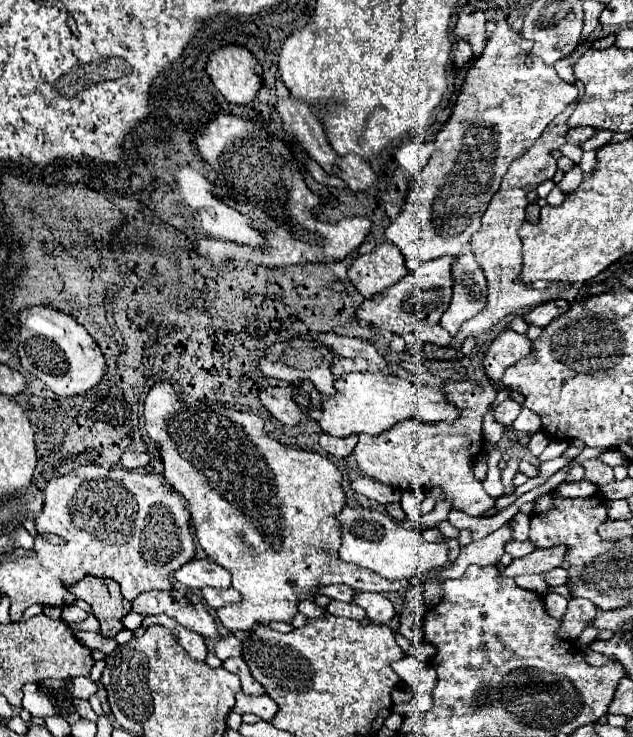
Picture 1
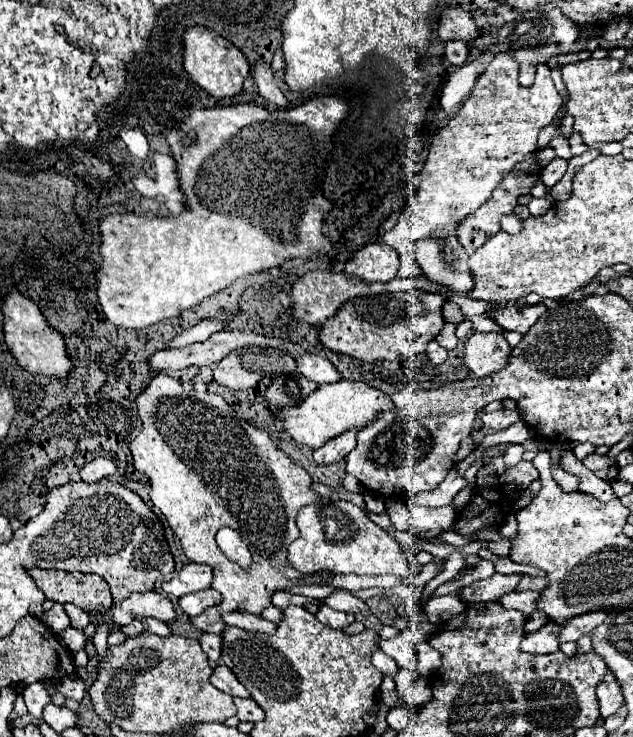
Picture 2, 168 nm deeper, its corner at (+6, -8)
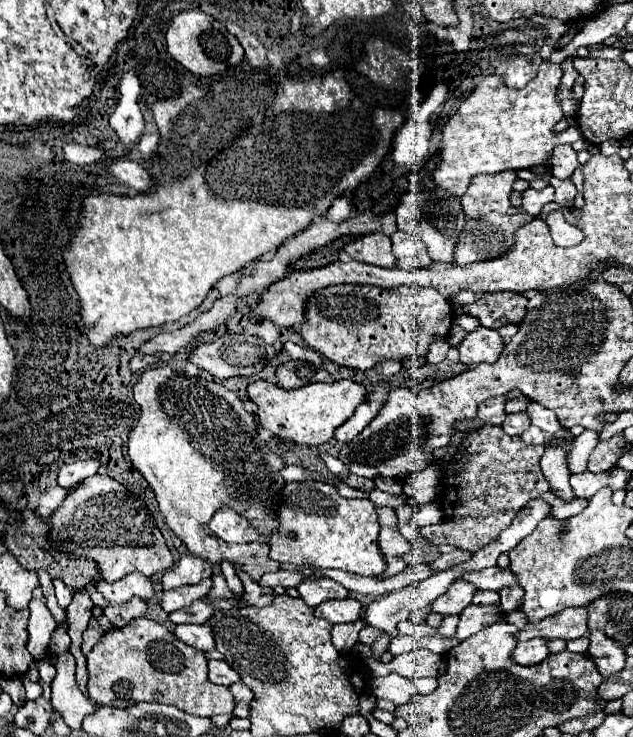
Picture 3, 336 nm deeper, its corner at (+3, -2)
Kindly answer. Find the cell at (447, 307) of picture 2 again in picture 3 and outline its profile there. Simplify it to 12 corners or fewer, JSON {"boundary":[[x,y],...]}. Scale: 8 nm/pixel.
{"boundary":[[486,292],[464,314],[486,328],[520,324],[528,298],[518,292]]}

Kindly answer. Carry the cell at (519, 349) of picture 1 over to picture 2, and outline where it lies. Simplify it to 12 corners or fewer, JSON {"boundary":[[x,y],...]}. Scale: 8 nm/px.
{"boundary":[[473,332],[463,364],[473,376],[499,372],[511,346],[503,334]]}

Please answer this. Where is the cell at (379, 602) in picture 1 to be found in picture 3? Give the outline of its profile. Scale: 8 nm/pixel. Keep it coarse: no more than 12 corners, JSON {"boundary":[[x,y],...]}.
{"boundary":[[330,578],[296,586],[308,606],[348,598],[348,590]]}

